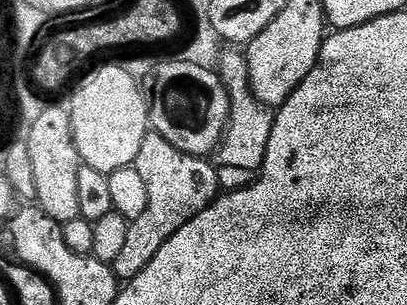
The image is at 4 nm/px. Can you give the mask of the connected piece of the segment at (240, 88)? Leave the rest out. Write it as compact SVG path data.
M231 50L222 57L217 65L231 99L231 113L228 114L227 130L217 151L217 160L227 168L236 168L239 172L258 173L265 162L265 150L269 150L269 134L273 134L275 117L272 109L258 102L250 88L247 58L242 51Z

